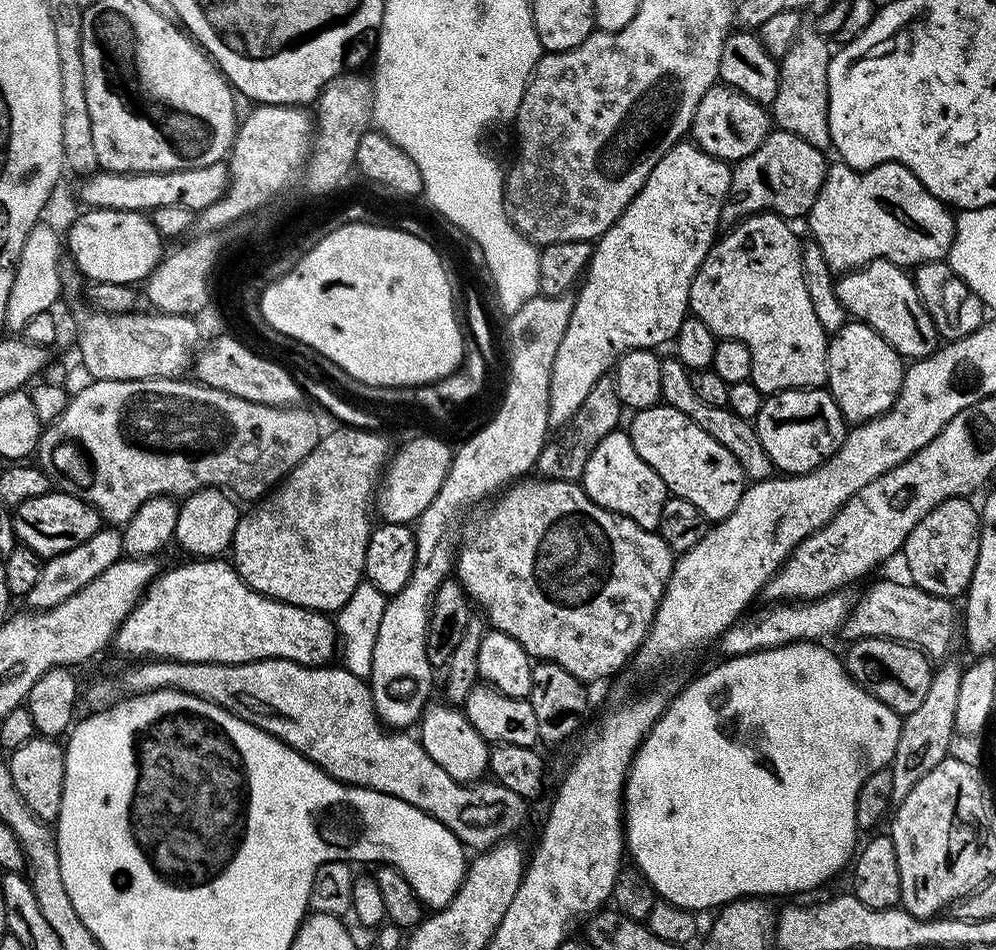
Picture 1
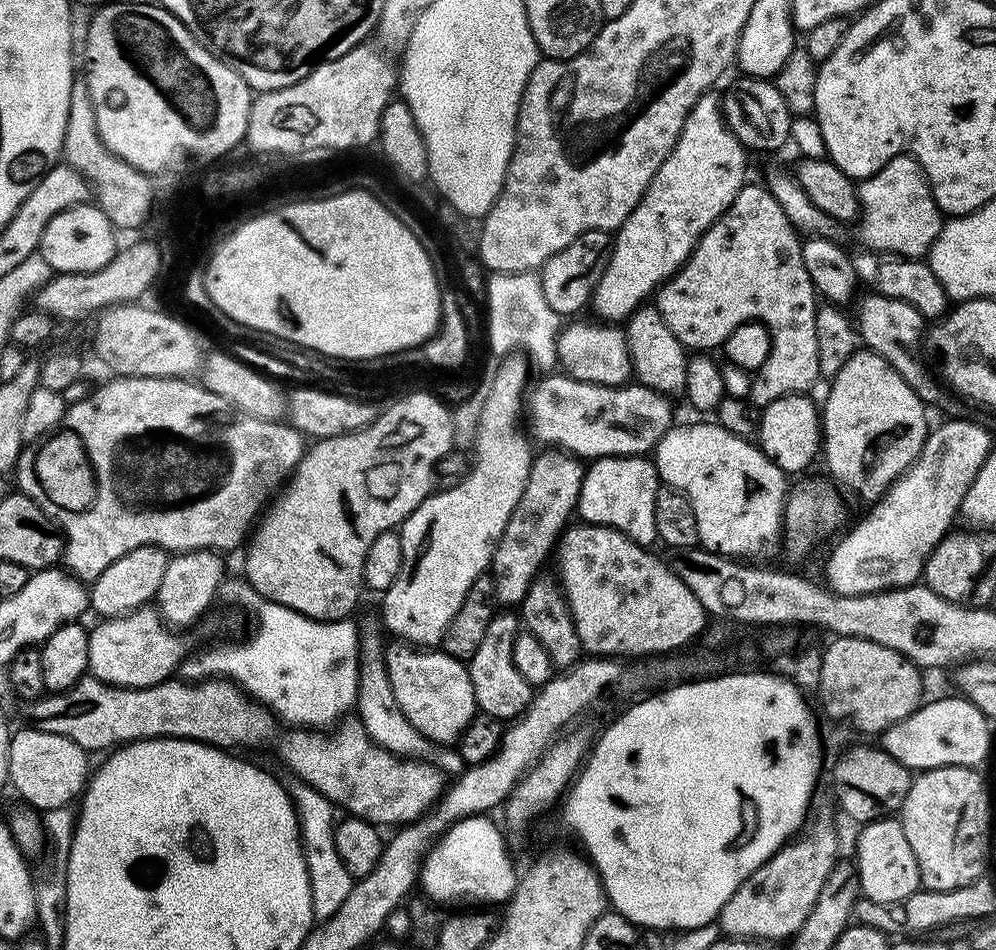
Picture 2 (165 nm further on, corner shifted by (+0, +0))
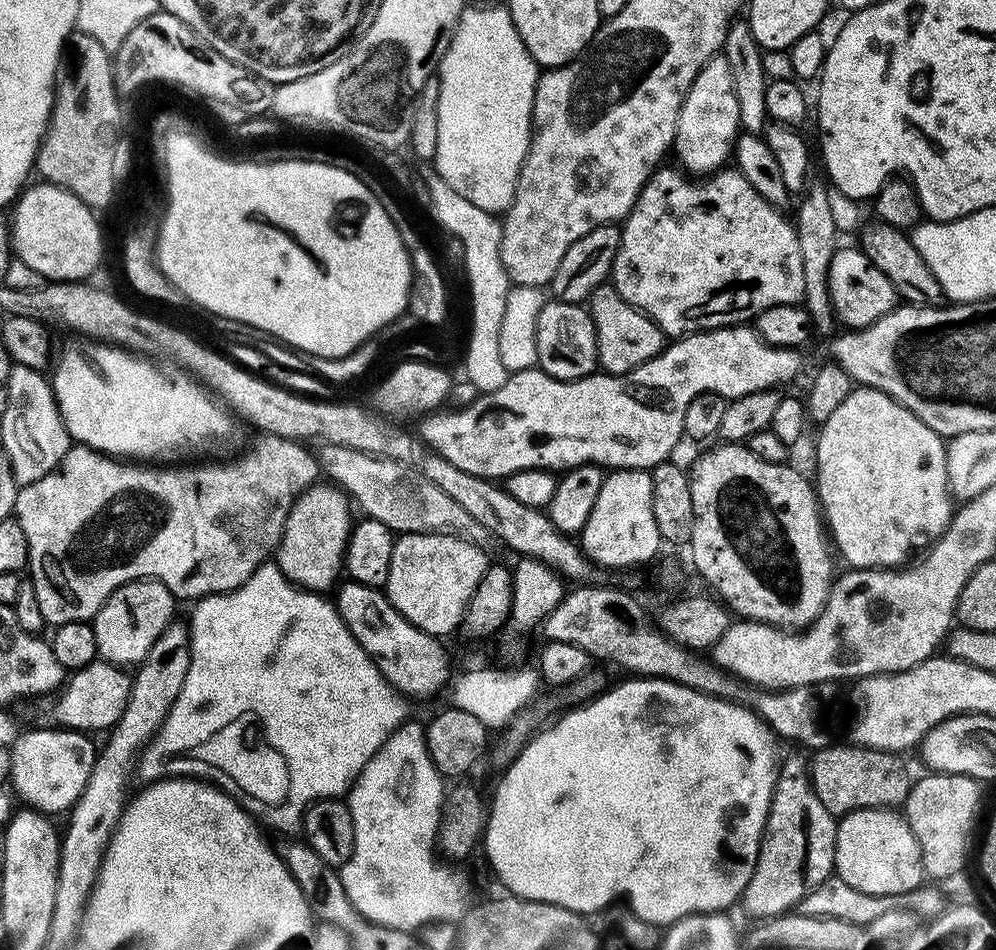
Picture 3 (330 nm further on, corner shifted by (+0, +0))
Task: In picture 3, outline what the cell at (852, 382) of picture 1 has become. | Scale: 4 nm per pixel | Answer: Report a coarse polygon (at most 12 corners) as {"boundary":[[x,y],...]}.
{"boundary":[[877,388],[819,425],[814,487],[853,568],[954,511],[945,437]]}

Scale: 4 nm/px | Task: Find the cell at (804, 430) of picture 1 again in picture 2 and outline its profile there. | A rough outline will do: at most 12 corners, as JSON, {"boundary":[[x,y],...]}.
{"boundary":[[808,394],[758,416],[758,447],[785,474],[822,452],[822,412]]}

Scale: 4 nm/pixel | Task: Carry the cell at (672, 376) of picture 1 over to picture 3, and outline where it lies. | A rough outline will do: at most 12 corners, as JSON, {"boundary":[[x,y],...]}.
{"boundary":[[611,282],[586,301],[598,364],[621,376],[666,347]]}

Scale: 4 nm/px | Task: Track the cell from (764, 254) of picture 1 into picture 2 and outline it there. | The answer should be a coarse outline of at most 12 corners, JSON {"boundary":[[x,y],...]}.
{"boundary":[[745,183],[654,296],[688,350],[751,320],[751,403],[821,379],[797,229]]}

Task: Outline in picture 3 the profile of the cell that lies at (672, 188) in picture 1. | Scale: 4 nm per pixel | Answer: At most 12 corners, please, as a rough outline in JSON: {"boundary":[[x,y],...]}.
{"boundary":[[722,54],[682,102],[674,152],[689,173],[729,163],[741,131]]}

